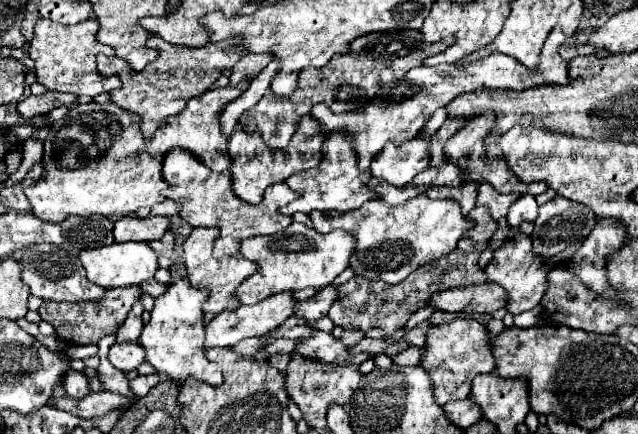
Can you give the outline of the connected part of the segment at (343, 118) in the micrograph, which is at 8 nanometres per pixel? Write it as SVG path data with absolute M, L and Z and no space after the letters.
M553 29L553 33L547 37L543 51L541 51L541 65L537 67L537 73L529 73L523 65L517 65L511 57L505 57L503 53L491 53L485 59L479 59L475 63L469 63L465 67L455 65L435 65L435 67L413 67L403 79L387 83L379 89L379 93L367 101L363 107L353 111L335 113L327 105L315 105L311 107L311 117L321 125L321 131L329 137L335 129L343 135L353 137L353 151L357 155L357 167L361 171L369 169L369 161L381 153L387 141L395 145L403 145L405 141L413 139L419 129L427 123L427 119L439 109L445 107L455 97L475 91L477 87L485 89L505 89L505 91L525 91L539 85L565 85L569 81L567 73L567 61L559 55L559 47L575 43L573 37L565 37L561 29Z

